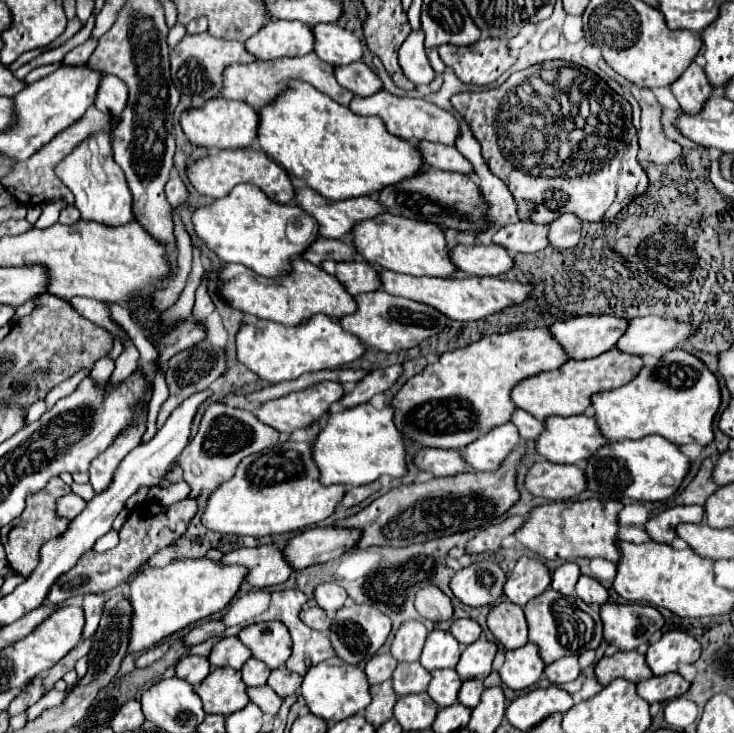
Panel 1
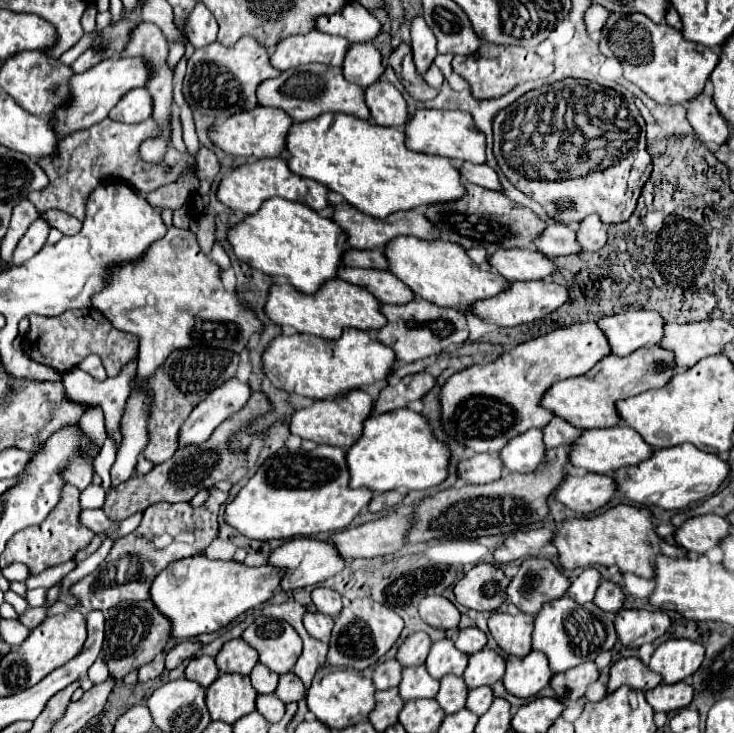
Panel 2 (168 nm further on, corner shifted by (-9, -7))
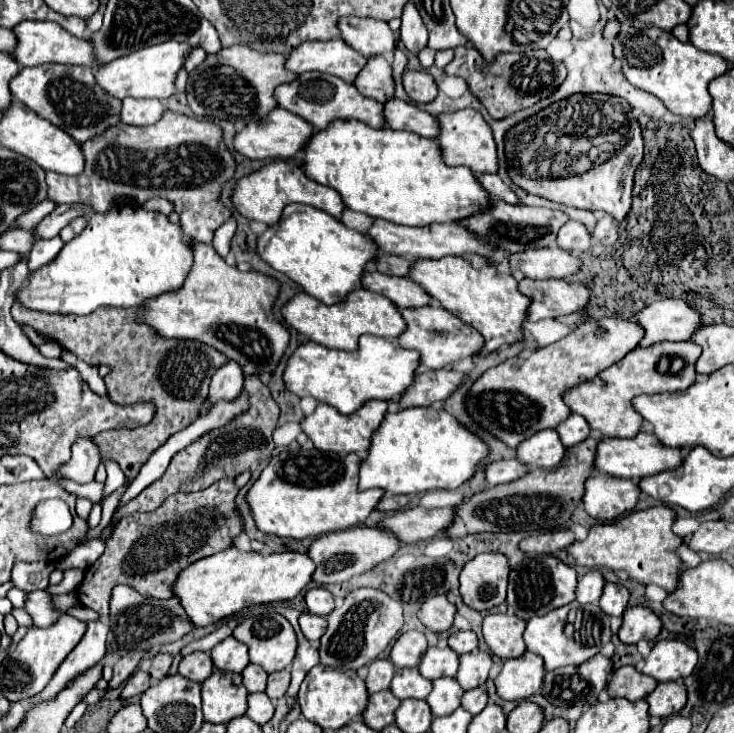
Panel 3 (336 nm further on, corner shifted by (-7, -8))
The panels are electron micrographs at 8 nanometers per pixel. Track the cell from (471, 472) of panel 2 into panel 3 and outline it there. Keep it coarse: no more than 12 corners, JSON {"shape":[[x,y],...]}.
{"shape":[[519,460],[487,466],[489,486],[507,484],[527,474]]}

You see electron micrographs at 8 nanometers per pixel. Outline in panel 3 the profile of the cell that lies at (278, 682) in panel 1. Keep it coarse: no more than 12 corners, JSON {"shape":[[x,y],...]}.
{"shape":[[289,670],[269,674],[267,696],[275,702],[289,688]]}

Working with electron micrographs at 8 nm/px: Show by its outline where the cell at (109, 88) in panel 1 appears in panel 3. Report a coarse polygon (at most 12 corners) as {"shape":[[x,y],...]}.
{"shape":[[125,98],[121,122],[151,126],[165,106],[159,100]]}

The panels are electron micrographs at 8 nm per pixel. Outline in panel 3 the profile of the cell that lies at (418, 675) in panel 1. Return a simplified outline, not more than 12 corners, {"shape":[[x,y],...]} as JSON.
{"shape":[[401,668],[391,692],[399,700],[427,698],[431,682],[417,668]]}

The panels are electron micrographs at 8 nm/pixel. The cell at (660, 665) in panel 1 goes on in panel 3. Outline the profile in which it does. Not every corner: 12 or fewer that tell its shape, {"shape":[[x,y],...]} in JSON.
{"shape":[[659,640],[643,674],[657,682],[687,678],[697,652],[679,640]]}

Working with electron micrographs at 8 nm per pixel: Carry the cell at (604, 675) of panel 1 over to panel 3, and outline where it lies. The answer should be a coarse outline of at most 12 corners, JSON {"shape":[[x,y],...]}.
{"shape":[[633,666],[613,672],[607,692],[629,702],[647,698],[657,680]]}

